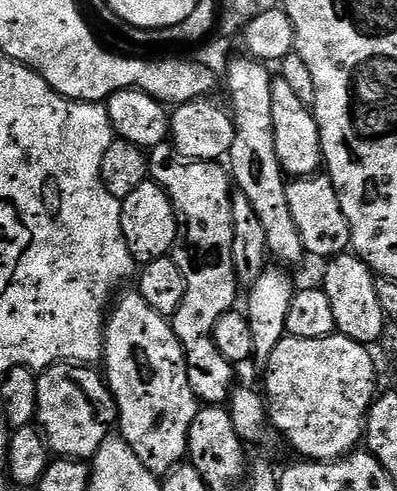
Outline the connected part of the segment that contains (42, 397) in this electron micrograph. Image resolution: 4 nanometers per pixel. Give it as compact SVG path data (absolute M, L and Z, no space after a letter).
M64 362L44 368L37 376L37 410L35 420L43 433L47 447L56 457L64 460L90 461L99 452L99 447L109 438L107 432L117 424L115 398L111 395L106 379L94 372L94 367L79 362Z

